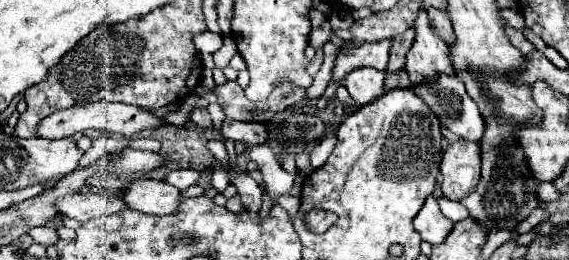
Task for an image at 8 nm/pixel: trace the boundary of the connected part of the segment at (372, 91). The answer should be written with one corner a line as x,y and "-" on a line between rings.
356,69
344,79
344,87
356,105
362,107
384,93
384,77
386,73
380,73
378,69

